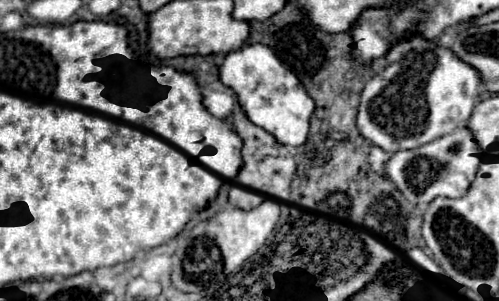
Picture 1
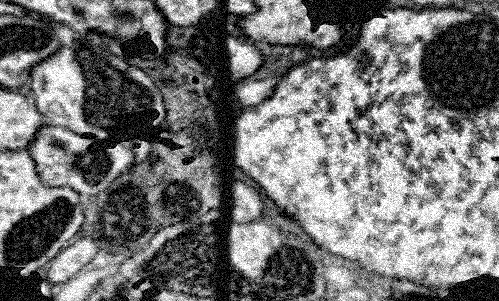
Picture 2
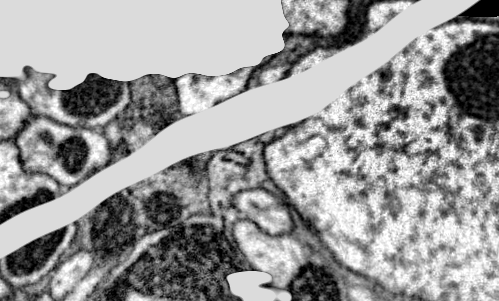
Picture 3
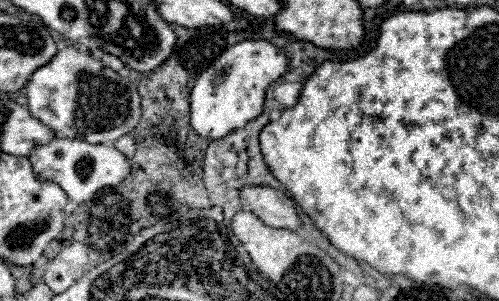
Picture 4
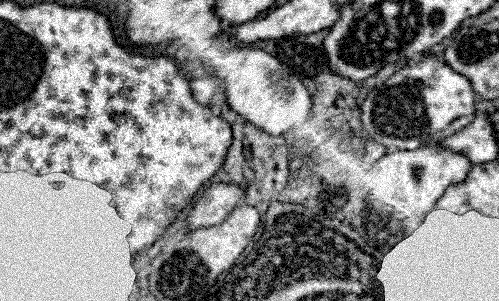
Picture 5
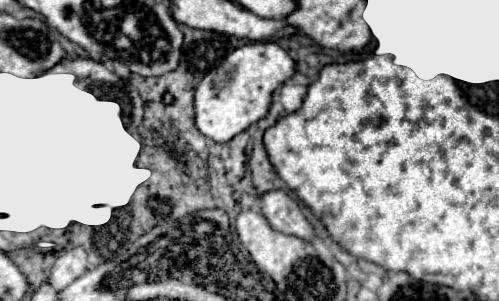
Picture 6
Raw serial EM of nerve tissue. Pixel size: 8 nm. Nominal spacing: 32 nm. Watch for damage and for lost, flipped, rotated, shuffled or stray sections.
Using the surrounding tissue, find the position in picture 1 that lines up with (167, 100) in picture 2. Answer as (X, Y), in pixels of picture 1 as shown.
(352, 111)

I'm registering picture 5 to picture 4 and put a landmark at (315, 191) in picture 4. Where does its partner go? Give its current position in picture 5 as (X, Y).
(178, 186)

